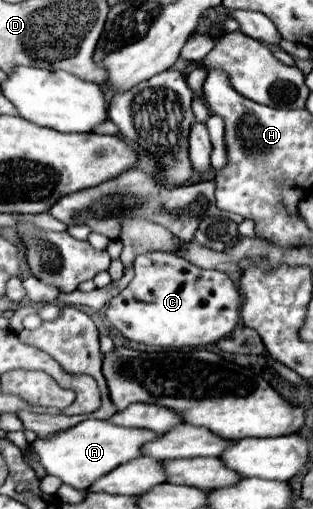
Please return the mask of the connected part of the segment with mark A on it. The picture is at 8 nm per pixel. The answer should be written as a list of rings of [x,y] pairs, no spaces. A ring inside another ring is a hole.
[[[84,420],[64,432],[56,432],[50,436],[36,438],[30,448],[24,452],[24,462],[30,464],[32,456],[38,458],[38,462],[44,466],[46,474],[58,476],[64,484],[70,484],[78,490],[88,490],[88,486],[104,476],[106,472],[114,470],[122,462],[128,462],[132,458],[140,456],[140,446],[148,440],[154,440],[158,434],[150,430],[138,430],[138,428],[120,428],[114,424],[108,424],[104,420]]]

